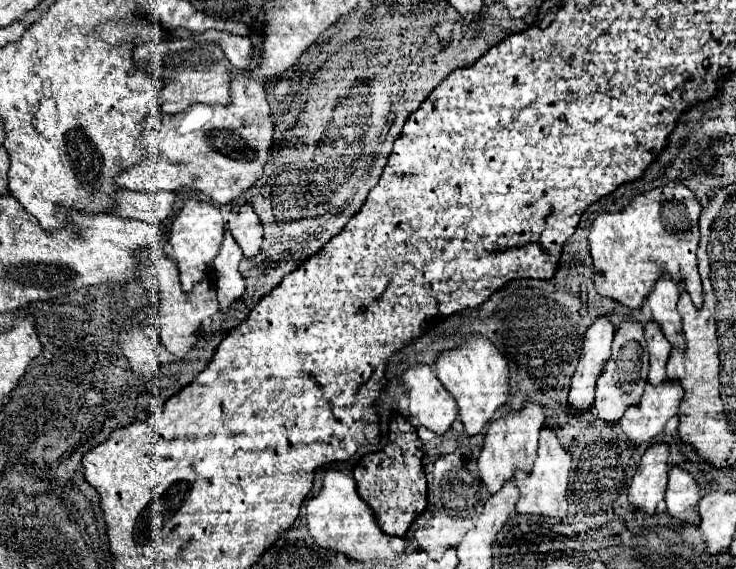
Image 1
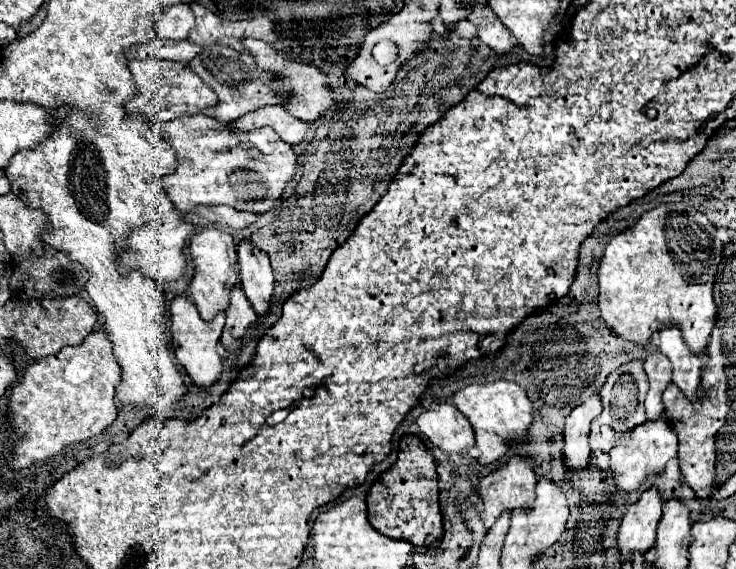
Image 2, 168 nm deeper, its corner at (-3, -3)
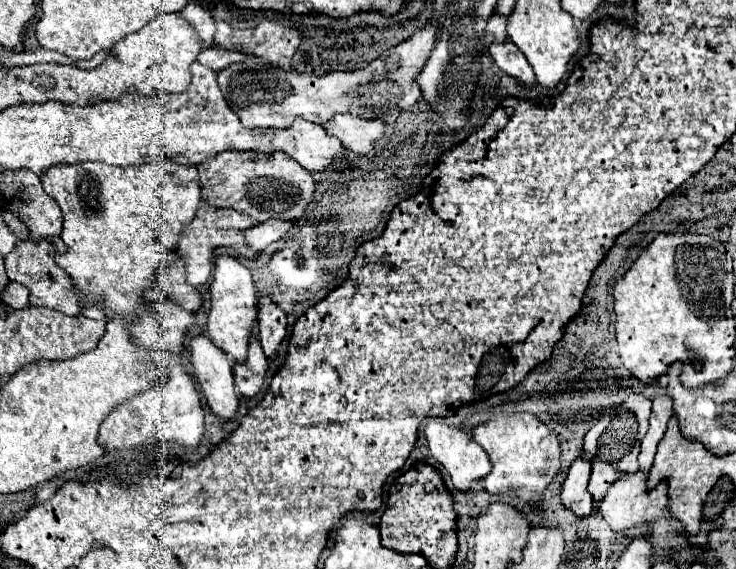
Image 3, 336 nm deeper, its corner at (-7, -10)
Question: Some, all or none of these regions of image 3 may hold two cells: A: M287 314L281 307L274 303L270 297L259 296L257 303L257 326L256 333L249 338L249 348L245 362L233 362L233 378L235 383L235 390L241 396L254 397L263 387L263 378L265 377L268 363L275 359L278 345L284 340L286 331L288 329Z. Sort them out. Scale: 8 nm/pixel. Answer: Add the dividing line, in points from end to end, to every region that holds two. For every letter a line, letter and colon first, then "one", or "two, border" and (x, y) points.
A: two, border (256, 333), (261, 349), (269, 360)

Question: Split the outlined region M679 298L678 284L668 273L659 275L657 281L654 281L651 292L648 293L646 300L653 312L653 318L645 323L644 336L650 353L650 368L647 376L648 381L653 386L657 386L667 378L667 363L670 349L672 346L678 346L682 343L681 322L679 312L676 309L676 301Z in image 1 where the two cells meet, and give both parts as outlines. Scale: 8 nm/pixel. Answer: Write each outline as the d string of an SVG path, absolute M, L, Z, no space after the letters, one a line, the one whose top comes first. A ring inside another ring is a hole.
M668 273L659 275L646 298L653 312L652 319L659 324L672 346L682 343L680 316L676 309L678 298L678 284Z
M654 319L645 323L644 336L650 353L650 368L647 379L653 386L657 386L667 378L666 367L672 345Z

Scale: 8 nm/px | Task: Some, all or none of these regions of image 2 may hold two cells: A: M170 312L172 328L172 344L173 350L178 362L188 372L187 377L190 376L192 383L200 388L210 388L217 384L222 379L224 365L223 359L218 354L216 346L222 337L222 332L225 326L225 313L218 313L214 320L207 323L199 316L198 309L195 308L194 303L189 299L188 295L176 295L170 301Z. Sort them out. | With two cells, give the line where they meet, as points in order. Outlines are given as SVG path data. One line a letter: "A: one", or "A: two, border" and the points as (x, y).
A: one

